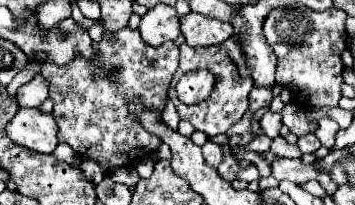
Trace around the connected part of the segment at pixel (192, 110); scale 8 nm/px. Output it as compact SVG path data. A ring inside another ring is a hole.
M235 33L227 39L227 43L219 43L219 45L213 45L213 47L193 48L183 43L179 46L179 51L181 51L179 53L179 67L177 67L177 71L173 75L173 81L169 85L169 97L173 99L179 117L189 121L197 131L203 131L209 137L219 135L219 133L227 133L227 129L245 115L247 105L249 105L249 93L253 89L253 77L251 77L253 67L247 63L245 51L241 47L241 33ZM193 69L211 71L215 75L215 85L213 85L211 95L205 101L199 101L195 105L183 105L177 99L175 85L185 73L189 73Z

